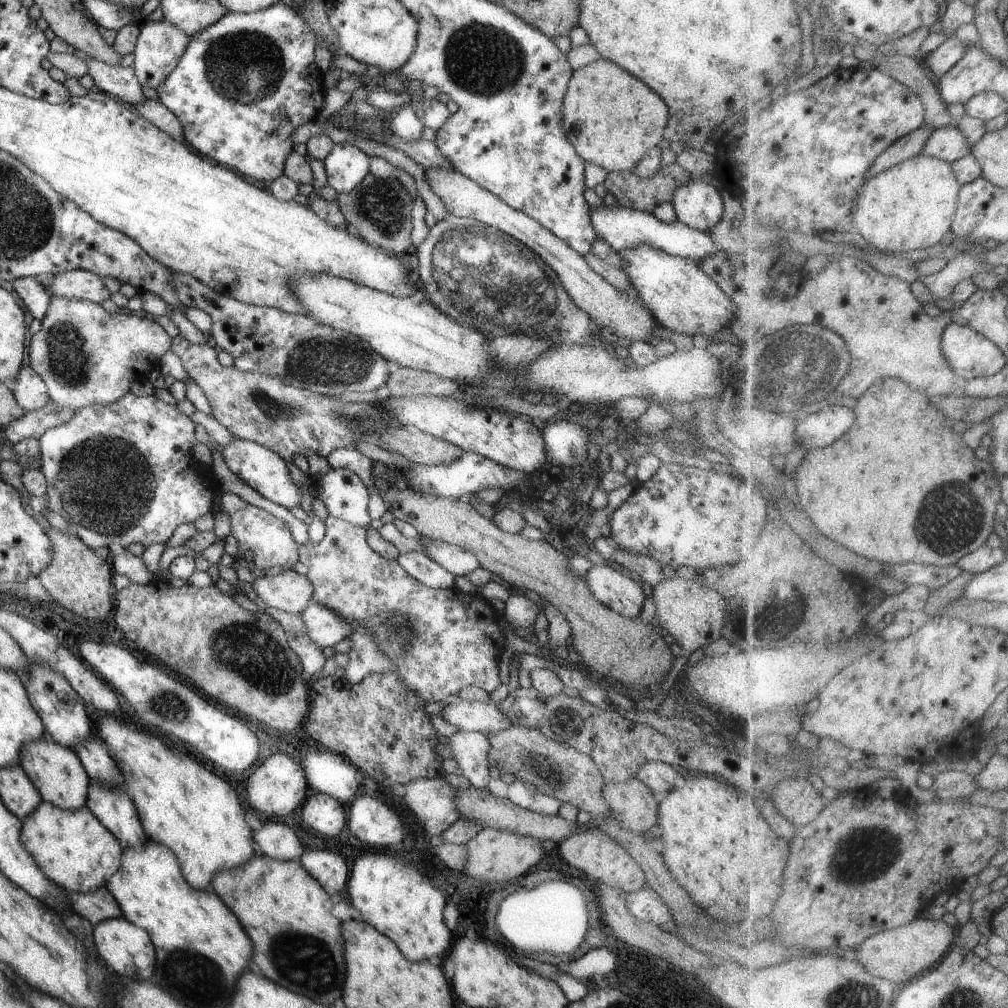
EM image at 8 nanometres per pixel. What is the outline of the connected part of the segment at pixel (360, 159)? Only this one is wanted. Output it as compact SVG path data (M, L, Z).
M352 143L334 144L323 160L327 184L337 193L350 192L369 173L370 157Z

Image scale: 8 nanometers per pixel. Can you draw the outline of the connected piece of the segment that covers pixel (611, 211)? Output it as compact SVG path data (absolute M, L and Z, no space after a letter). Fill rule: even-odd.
M618 204L589 206L589 217L597 238L610 244L614 251L619 252L641 244L649 244L657 246L669 255L690 259L696 264L706 257L724 252L708 233L693 229L678 219L671 223L662 222L654 216L654 213L626 208Z

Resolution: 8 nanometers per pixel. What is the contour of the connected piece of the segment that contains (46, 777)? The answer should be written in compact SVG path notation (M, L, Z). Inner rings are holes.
M42 736L22 746L19 765L30 782L33 782L34 788L42 797L42 801L73 811L81 809L86 804L91 778L71 748L59 745L48 736Z

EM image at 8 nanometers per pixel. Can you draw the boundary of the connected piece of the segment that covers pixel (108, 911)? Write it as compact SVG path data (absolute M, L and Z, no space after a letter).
M105 886L89 893L68 892L67 897L70 907L93 926L101 920L122 917L119 904Z

